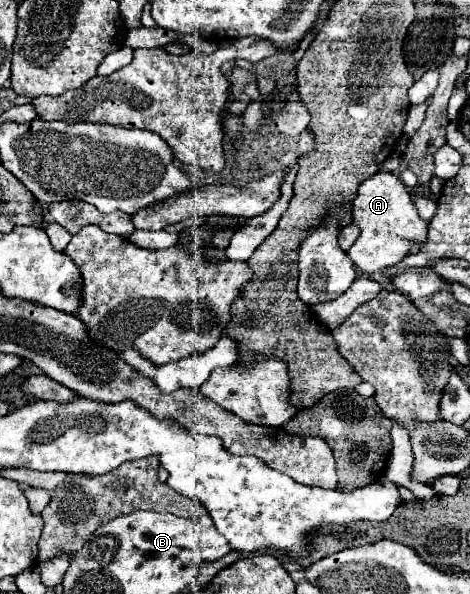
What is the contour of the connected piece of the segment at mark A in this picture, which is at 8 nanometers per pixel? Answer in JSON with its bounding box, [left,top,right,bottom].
[348,172,428,274]

